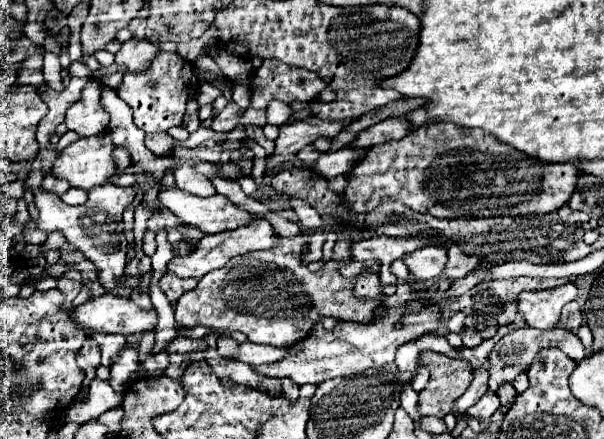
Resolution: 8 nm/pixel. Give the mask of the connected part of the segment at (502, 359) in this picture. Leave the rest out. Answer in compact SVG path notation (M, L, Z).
M522 327L522 329L514 329L510 333L506 333L502 339L496 341L494 349L490 351L488 355L488 361L490 361L490 367L488 367L488 389L490 391L496 391L498 387L502 387L504 383L512 383L520 373L528 371L536 353L542 349L542 347L558 347L562 349L570 359L574 359L576 363L582 361L586 357L586 349L582 345L582 341L578 339L578 335L574 335L572 331L568 329L560 329L560 327L554 327L554 329L548 329L548 331L542 331L542 329L532 329L532 327Z

